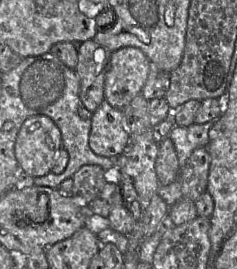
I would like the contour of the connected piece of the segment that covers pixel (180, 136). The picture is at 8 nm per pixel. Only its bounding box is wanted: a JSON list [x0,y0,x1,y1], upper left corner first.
[167,121,215,167]

